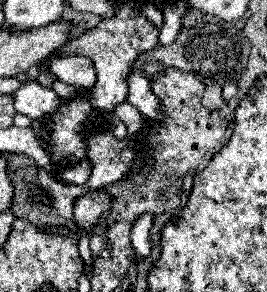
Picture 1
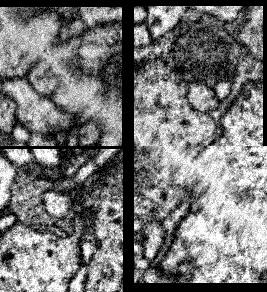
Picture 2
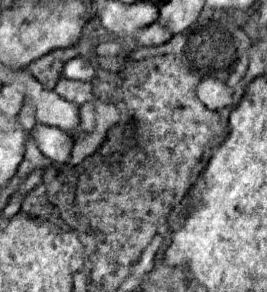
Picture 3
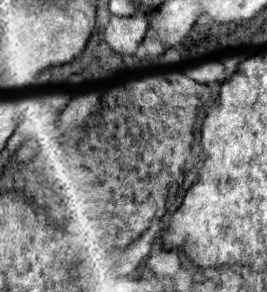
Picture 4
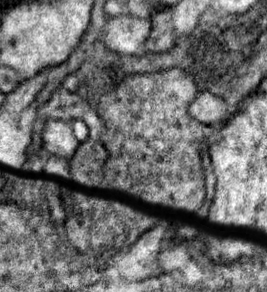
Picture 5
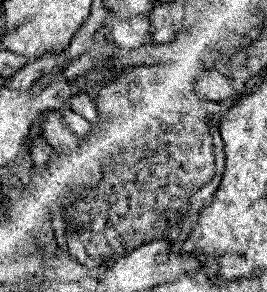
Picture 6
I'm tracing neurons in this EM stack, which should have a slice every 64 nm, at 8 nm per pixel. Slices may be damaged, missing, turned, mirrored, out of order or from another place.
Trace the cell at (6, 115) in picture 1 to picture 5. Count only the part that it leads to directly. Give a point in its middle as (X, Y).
(24, 97)

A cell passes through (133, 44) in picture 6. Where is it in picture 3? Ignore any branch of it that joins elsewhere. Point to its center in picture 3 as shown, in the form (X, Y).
(120, 19)

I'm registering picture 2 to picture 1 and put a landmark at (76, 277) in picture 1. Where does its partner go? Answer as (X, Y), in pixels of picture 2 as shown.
(71, 281)

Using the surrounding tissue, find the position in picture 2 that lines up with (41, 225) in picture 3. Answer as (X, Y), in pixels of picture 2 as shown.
(37, 233)

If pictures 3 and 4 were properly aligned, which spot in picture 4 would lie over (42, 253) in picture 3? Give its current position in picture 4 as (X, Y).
(43, 250)

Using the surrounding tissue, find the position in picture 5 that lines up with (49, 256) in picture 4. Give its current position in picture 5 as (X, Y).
(51, 246)

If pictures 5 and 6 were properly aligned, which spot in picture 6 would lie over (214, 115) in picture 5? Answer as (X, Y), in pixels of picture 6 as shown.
(225, 94)

